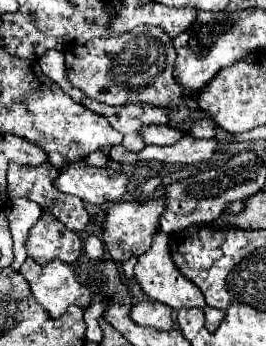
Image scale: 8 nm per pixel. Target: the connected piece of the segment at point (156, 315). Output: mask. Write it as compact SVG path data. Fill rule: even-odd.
M139 302L131 310L131 318L141 326L155 326L159 330L171 330L173 318L171 308L159 302Z

